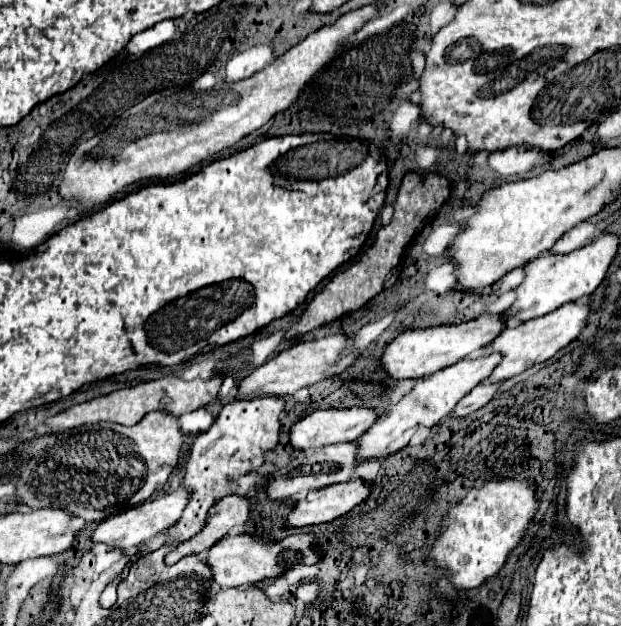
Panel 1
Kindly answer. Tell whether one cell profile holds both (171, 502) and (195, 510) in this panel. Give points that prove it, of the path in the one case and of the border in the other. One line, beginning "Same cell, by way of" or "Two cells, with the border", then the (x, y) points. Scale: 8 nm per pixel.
Two cells, with the border (164, 529), (172, 526), (173, 522), (176, 522), (177, 518), (181, 517), (185, 504), (188, 502), (189, 493), (185, 492), (184, 488), (181, 488)

